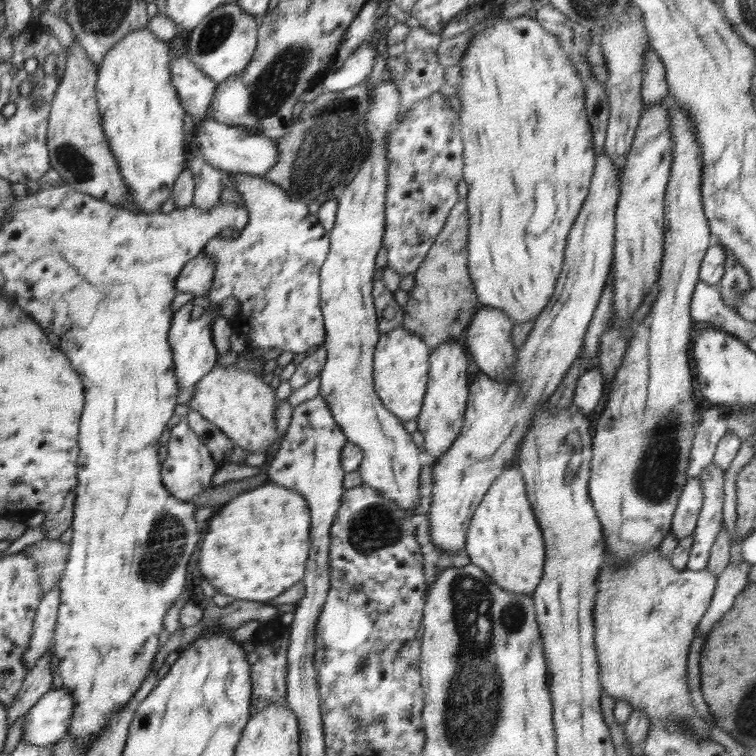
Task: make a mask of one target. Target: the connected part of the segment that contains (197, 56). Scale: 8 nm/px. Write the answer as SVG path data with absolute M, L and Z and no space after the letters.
M236 3L222 4L208 14L194 31L187 33L185 55L214 82L237 75L248 65L257 46L259 18L247 14Z

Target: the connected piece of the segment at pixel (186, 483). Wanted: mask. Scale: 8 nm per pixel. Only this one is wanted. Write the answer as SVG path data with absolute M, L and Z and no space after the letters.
M182 418L171 428L167 450L168 458L161 462L161 476L163 486L172 497L186 501L211 488L213 475L220 466L214 463L212 454L198 435L190 429L186 418Z

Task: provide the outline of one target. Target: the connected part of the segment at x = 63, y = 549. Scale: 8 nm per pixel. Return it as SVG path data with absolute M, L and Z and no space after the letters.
M60 538L58 540L44 539L24 547L21 552L30 554L30 558L37 560L42 592L46 594L62 578L70 552L70 542L62 542Z

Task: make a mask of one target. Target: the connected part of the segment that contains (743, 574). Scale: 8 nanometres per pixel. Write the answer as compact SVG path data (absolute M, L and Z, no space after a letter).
M746 560L730 562L724 568L724 572L717 576L713 598L708 605L708 610L698 622L696 636L702 632L708 632L714 626L714 622L718 622L730 610L738 594L741 594L749 583L748 569L750 569L750 563Z

